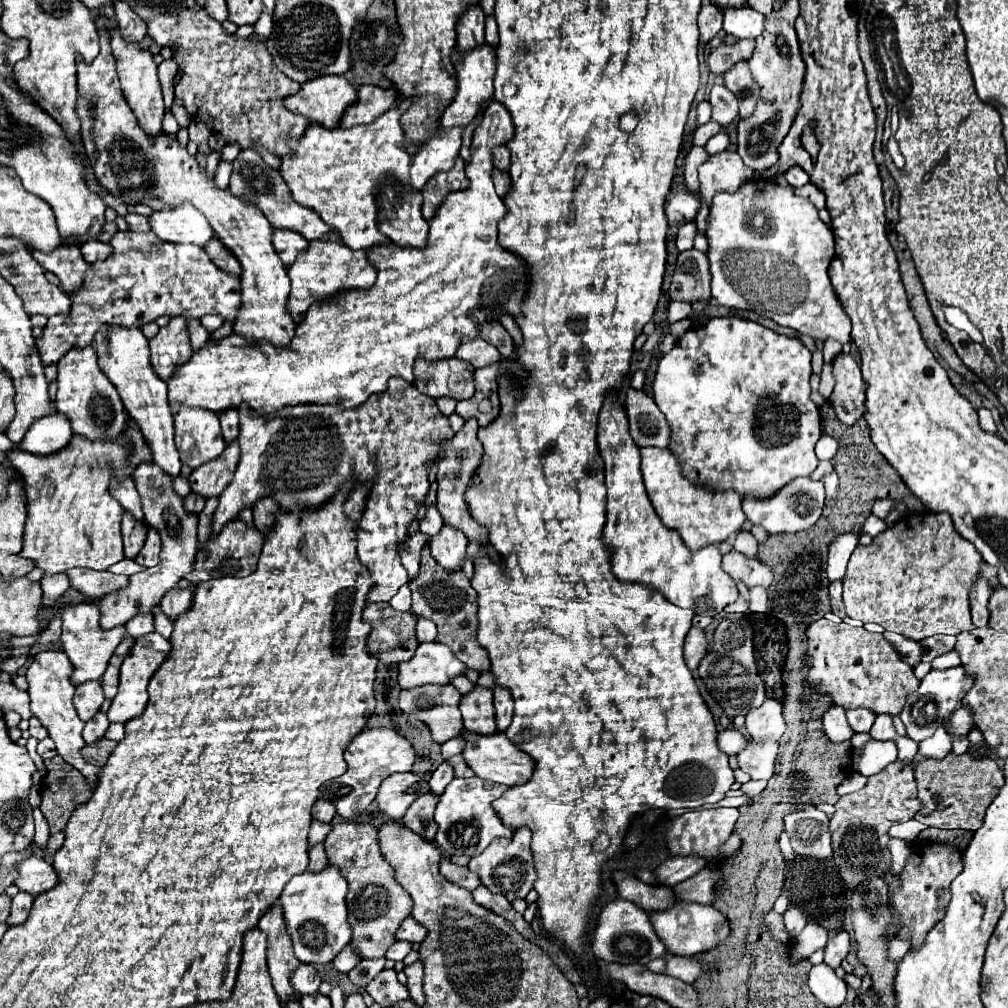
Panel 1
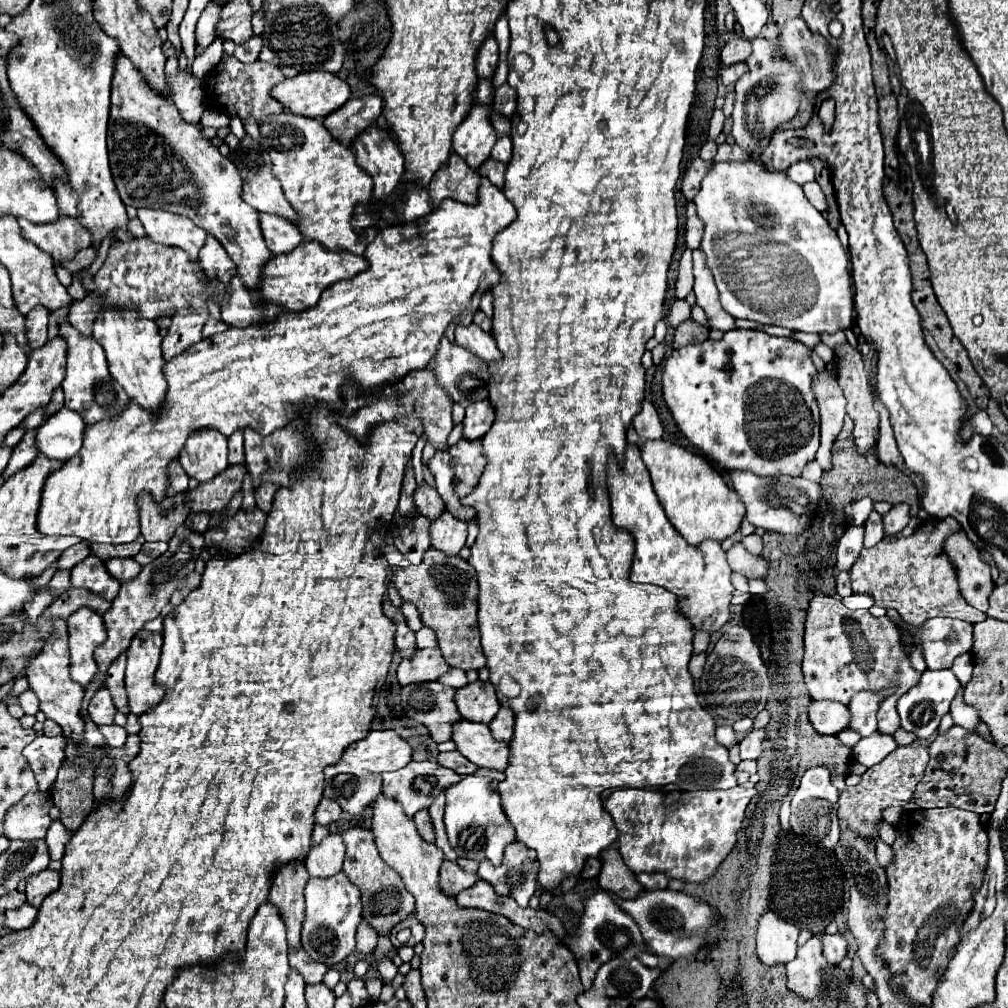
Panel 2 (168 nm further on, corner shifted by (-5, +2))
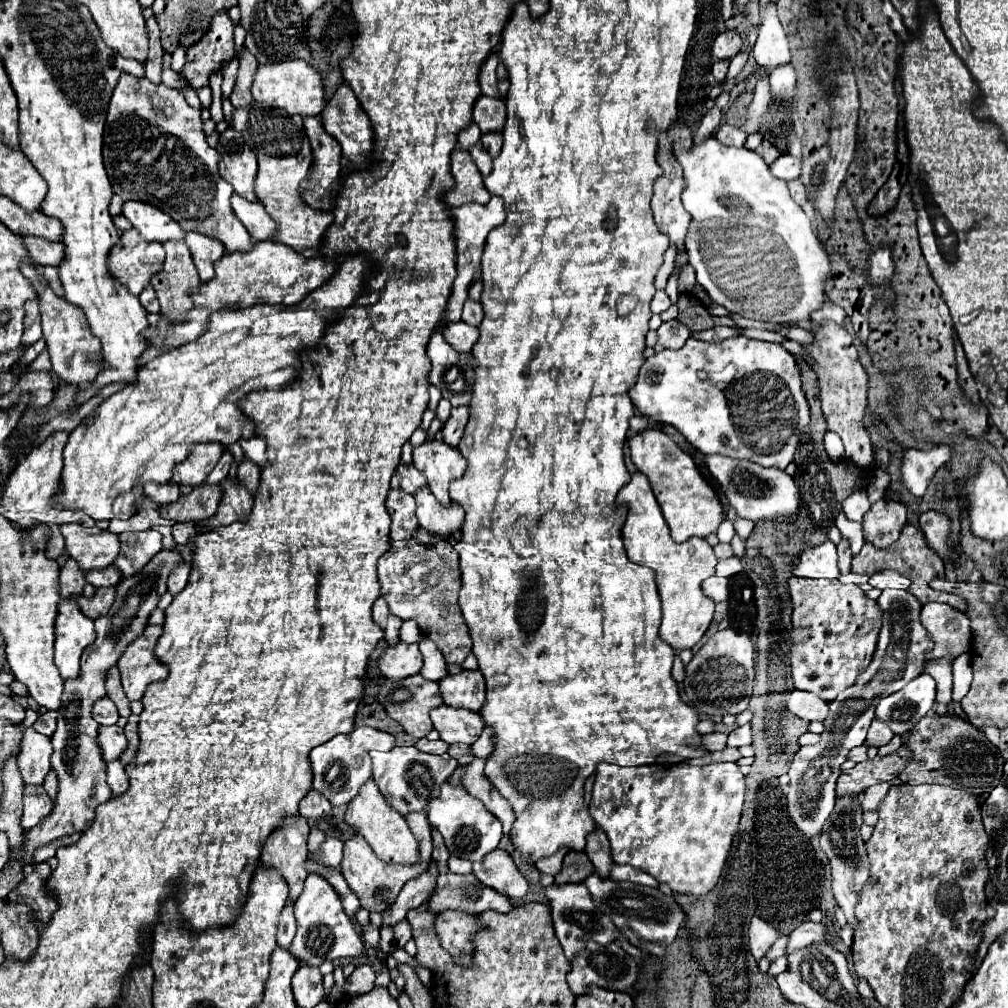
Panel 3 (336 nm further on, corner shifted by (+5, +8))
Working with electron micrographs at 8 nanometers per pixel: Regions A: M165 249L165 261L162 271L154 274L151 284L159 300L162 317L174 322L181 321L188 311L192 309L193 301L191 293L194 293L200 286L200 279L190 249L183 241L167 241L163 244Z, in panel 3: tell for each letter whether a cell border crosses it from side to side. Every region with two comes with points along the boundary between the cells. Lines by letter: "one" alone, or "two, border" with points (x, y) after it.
A: one

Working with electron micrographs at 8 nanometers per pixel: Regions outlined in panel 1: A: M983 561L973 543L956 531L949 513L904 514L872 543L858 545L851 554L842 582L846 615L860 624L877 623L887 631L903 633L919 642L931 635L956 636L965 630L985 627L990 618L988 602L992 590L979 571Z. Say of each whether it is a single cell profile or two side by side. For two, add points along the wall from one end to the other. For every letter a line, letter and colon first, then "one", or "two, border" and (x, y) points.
A: two, border (979, 573), (968, 588), (971, 620), (975, 626)

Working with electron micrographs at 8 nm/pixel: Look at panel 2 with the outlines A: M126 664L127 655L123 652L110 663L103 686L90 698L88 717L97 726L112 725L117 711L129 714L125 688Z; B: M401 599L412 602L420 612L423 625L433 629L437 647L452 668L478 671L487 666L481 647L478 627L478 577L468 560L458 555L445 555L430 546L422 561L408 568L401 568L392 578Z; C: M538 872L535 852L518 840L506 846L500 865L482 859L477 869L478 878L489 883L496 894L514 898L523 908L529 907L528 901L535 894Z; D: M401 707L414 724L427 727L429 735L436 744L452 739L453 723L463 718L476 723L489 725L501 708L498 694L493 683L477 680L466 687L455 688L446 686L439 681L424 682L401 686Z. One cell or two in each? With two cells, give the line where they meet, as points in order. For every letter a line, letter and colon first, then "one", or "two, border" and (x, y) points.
A: two, border (103, 686), (106, 687), (111, 701), (117, 710)
B: one
C: one
D: two, border (457, 688), (455, 690), (454, 702), (461, 717)

